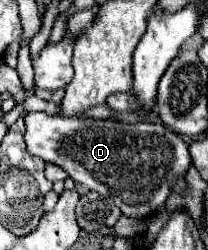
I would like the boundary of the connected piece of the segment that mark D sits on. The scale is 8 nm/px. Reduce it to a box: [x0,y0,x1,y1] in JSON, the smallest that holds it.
[25,113,191,219]

